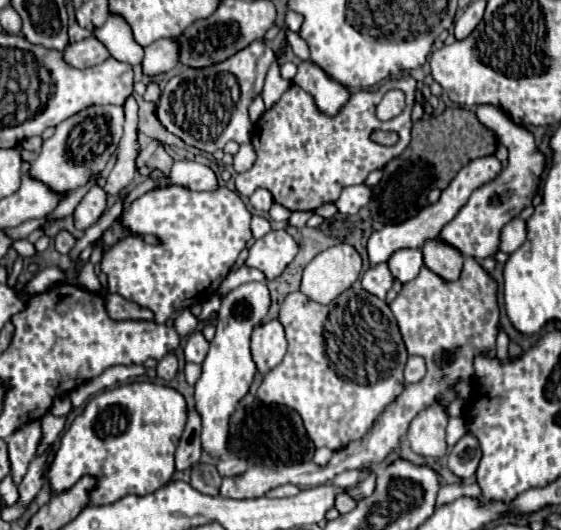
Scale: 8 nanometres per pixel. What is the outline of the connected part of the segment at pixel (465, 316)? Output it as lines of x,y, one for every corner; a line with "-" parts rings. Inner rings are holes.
465,258
463,272
459,280
445,282
435,272
423,270
419,276
407,284
403,284
403,290
391,304
391,312
397,318
403,342
407,346
409,354
419,354
427,362
427,374
417,384
405,384
403,394
379,414
379,418
373,422
371,430
359,440
347,444
343,450
335,450
327,466
319,466
315,462
303,462
295,466
249,466
247,472
223,478
221,484
221,496
223,498
259,498
265,496
269,490
281,486
281,484
295,484
299,488
307,486
321,486
325,482
331,482
337,474
351,468
371,466
379,464
387,458
389,452
395,450
399,444
399,438
405,436
409,422
427,406
435,402
439,396
439,402
447,406
455,392
449,390
457,380
471,380
473,378
473,356
489,350
495,354
495,336
497,336
497,324
499,324
499,308
495,298
497,284
491,280
491,276
481,268
481,264
475,258

